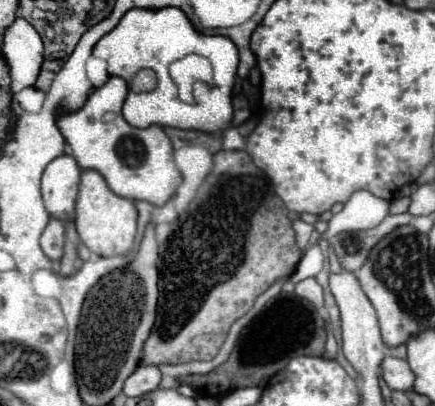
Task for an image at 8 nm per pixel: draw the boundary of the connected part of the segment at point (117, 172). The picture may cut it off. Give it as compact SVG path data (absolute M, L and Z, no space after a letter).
M110 77L102 87L90 93L82 109L58 117L58 127L70 145L76 163L82 169L98 171L116 195L164 205L182 183L182 175L172 161L172 141L158 125L136 129L126 123L122 117L126 93L126 81L122 77Z

